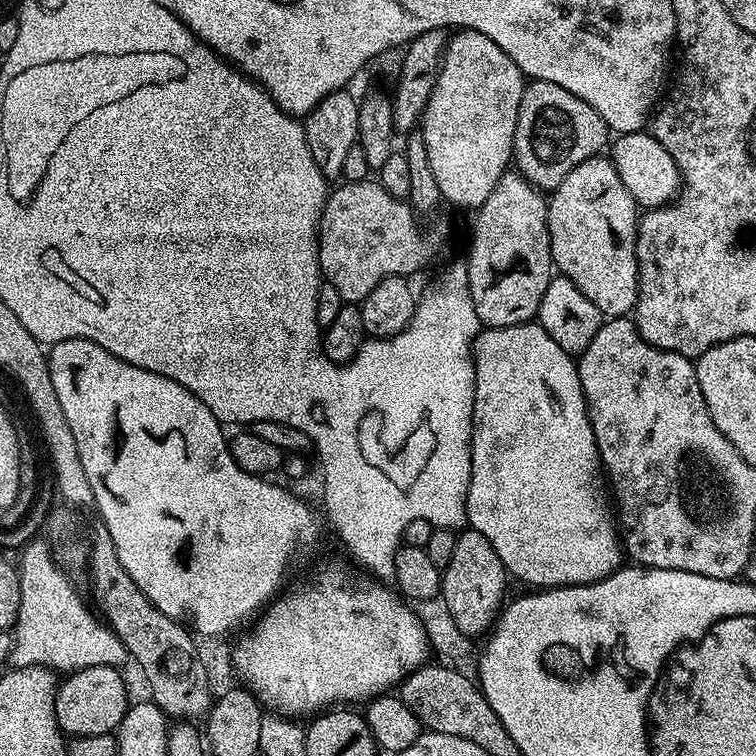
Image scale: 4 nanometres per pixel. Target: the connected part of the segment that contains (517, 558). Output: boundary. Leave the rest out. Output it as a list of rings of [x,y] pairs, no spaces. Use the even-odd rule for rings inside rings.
[[[529,322],[520,325],[508,325],[505,328],[489,328],[485,327],[477,336],[475,342],[472,343],[472,361],[476,367],[476,385],[474,386],[474,414],[472,415],[472,469],[470,470],[470,486],[466,494],[466,514],[468,515],[468,524],[471,531],[482,534],[482,538],[486,538],[486,542],[490,542],[490,546],[494,546],[494,554],[498,554],[498,558],[502,558],[502,566],[505,573],[509,577],[517,576],[524,584],[532,584],[533,589],[547,590],[550,588],[561,588],[562,586],[578,586],[579,584],[593,584],[602,578],[606,578],[610,574],[614,574],[622,567],[622,541],[617,528],[614,523],[614,508],[610,503],[609,493],[606,491],[606,476],[602,471],[600,462],[600,451],[596,445],[594,438],[594,430],[592,423],[588,417],[588,407],[584,401],[582,394],[582,382],[578,378],[578,370],[576,369],[577,361],[574,359],[573,353],[562,350],[562,346],[558,346],[558,342],[554,342],[554,338],[550,338],[550,334],[546,334],[546,330],[538,322]]]

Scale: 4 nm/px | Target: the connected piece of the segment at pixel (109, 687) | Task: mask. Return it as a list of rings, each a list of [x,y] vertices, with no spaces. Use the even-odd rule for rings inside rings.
[[[90,666],[61,679],[56,689],[56,721],[61,732],[72,738],[115,733],[130,707],[122,673],[119,667]]]

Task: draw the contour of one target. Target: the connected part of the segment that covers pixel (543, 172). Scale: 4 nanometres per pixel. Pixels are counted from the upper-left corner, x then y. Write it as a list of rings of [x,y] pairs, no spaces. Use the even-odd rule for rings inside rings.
[[[532,80],[525,83],[522,102],[518,106],[512,159],[515,171],[534,187],[541,190],[556,188],[574,166],[586,162],[591,156],[601,155],[609,140],[610,129],[602,114],[586,106],[582,98],[574,98],[570,90],[554,86],[554,82]]]

